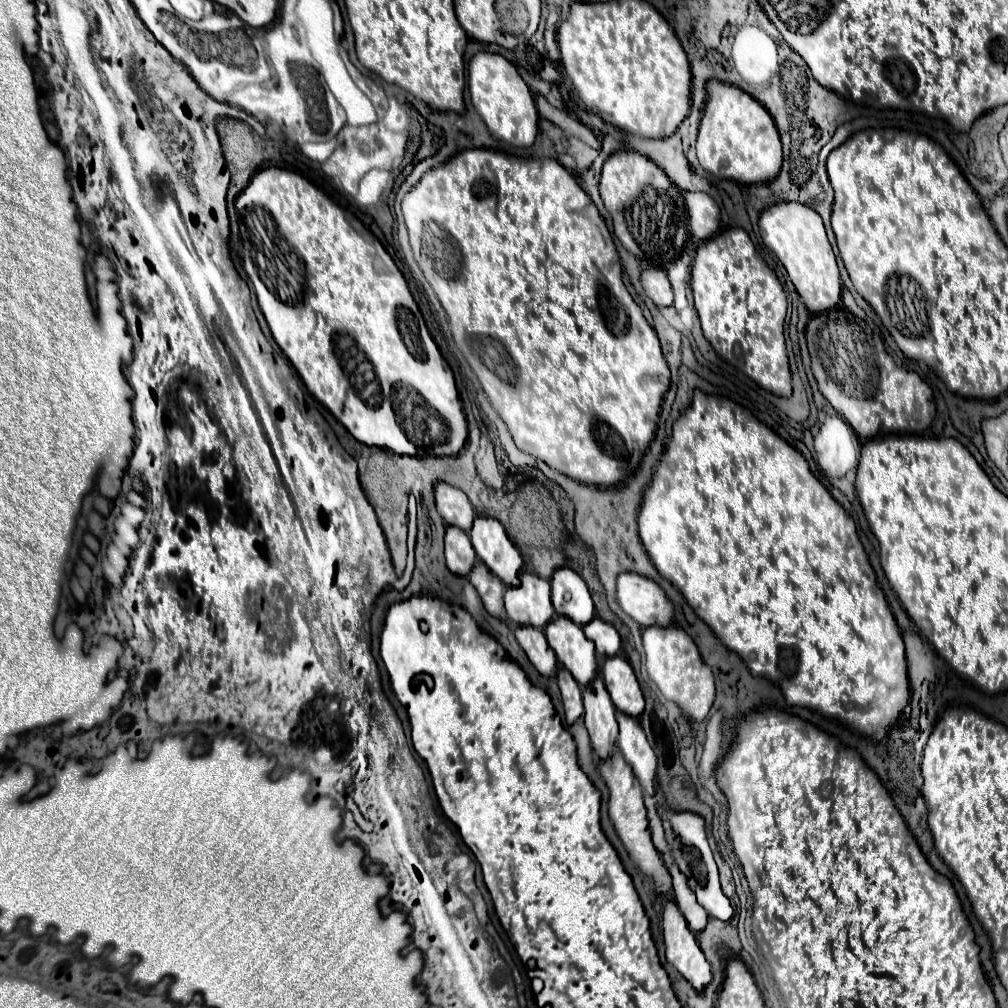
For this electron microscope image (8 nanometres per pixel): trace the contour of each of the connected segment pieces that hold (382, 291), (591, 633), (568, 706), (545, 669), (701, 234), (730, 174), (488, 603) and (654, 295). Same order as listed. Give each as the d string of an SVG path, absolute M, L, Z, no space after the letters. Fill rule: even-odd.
M277 166L259 170L239 194L235 208L241 214L257 208L269 212L279 234L291 246L293 254L297 252L299 268L261 272L263 268L251 256L243 258L243 266L255 286L259 306L275 342L295 366L307 390L367 446L423 458L435 454L455 456L467 440L467 420L453 372L433 342L403 274L383 244L357 218L339 208L303 176Z
M593 618L589 624L585 624L583 632L595 644L597 654L601 656L615 656L621 648L621 638L617 630L607 622L603 622L601 618Z
M559 666L557 670L557 684L563 696L563 706L565 706L565 714L567 714L567 722L573 724L581 714L583 714L583 698L581 698L581 688L575 682L575 678L571 676L571 672L563 666Z
M519 626L515 630L515 638L519 642L519 646L525 650L525 654L529 656L531 664L543 674L543 676L551 676L557 668L557 656L555 652L549 648L547 638L541 630L533 628L533 626Z
M683 192L689 212L689 232L695 238L711 238L719 230L719 208L705 192Z
M719 80L707 82L707 98L697 134L697 158L717 178L741 184L767 182L781 170L781 140L769 112L747 92Z
M477 562L469 574L469 580L471 584L477 588L483 604L485 604L485 610L491 614L491 616L497 616L497 618L503 618L505 614L505 608L501 604L501 596L505 594L505 584L483 564L483 562Z
M649 266L641 272L639 276L641 286L645 290L645 294L657 304L657 306L671 306L673 304L673 290L671 290L671 282L665 274L663 268L659 266Z

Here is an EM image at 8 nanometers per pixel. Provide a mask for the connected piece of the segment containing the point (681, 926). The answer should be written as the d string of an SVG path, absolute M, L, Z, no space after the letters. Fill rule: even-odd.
M667 896L659 898L663 908L663 938L667 948L667 962L673 964L695 990L703 990L711 982L711 966L705 960L693 932L689 930L677 904Z

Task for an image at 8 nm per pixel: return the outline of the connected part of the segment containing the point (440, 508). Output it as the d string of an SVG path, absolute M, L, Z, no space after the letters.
M437 482L435 484L435 502L437 502L437 512L449 526L457 526L461 530L469 530L475 520L475 510L469 502L469 498L455 486L447 482Z

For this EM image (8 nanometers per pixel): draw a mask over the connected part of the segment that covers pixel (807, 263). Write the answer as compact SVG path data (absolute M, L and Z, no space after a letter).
M779 202L763 210L759 230L765 246L781 260L809 312L825 312L841 300L841 276L821 216L801 202Z

